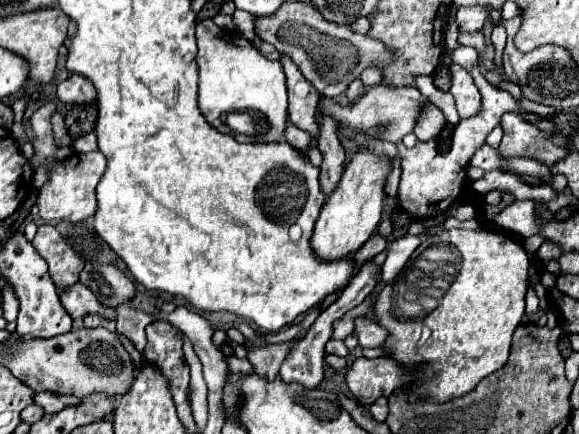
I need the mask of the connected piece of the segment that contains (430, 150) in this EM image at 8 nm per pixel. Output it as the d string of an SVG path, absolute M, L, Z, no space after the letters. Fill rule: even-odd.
M460 45L460 47L456 47L456 49L450 51L450 57L452 57L452 61L462 63L468 69L474 69L474 81L476 81L476 85L480 89L480 95L482 95L482 111L478 111L476 115L472 115L468 119L460 119L460 123L456 127L456 131L460 131L460 139L458 139L456 133L452 133L452 141L450 141L446 153L440 153L440 149L438 149L438 137L434 141L428 141L428 143L416 143L412 149L406 149L402 143L396 145L398 151L400 151L400 155L402 155L402 177L400 177L398 201L400 201L400 207L404 211L408 211L416 219L440 215L452 203L458 201L458 197L460 197L460 193L462 193L462 189L466 185L466 169L468 169L468 163L470 163L472 155L482 145L486 145L486 137L498 125L502 113L506 113L506 111L516 111L516 113L528 111L528 113L536 113L536 115L542 115L542 117L554 113L552 107L532 103L532 101L528 101L524 97L522 99L516 99L512 93L508 93L504 89L498 89L498 87L492 87L480 75L480 71L476 69L478 53L472 47Z

